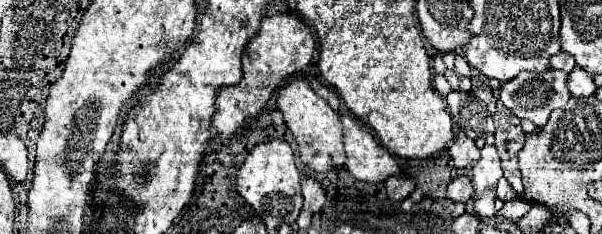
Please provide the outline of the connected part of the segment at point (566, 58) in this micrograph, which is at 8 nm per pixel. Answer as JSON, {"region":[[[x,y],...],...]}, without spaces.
{"region":[[[559,52],[557,56],[551,58],[551,68],[563,70],[563,72],[569,74],[569,72],[575,68],[575,60],[573,60],[573,56],[569,56],[569,54],[565,54],[565,52]]]}

